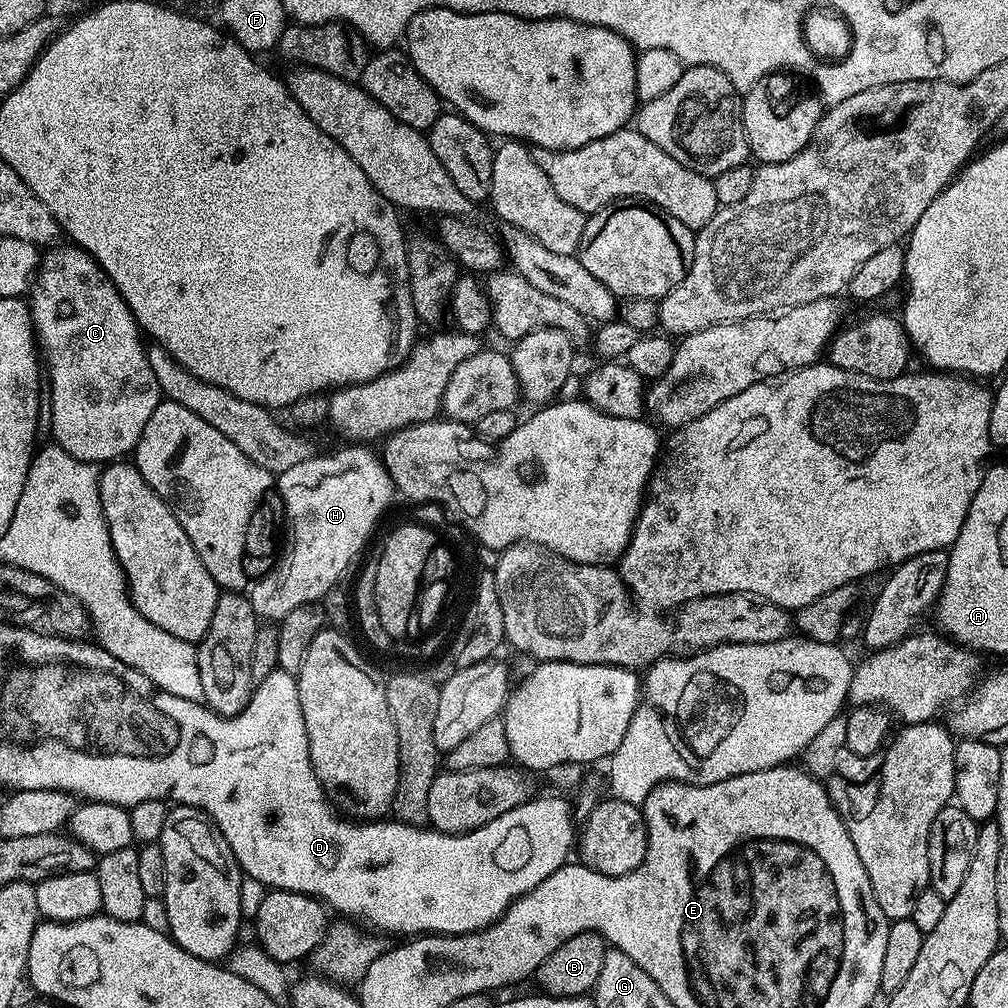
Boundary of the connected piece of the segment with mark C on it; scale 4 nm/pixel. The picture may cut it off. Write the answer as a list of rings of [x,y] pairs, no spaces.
[[[67,246],[68,248],[53,247],[51,250],[43,253],[39,269],[36,273],[36,279],[30,289],[31,295],[44,295],[43,300],[31,301],[30,311],[32,314],[32,331],[36,333],[39,347],[42,349],[43,359],[48,359],[46,368],[46,380],[50,385],[50,391],[53,398],[53,428],[51,439],[59,444],[62,450],[66,450],[74,458],[85,460],[97,466],[107,465],[109,462],[119,461],[121,458],[135,449],[138,438],[142,438],[142,430],[146,430],[146,422],[150,422],[150,414],[154,414],[154,410],[161,402],[162,393],[158,386],[158,378],[154,378],[154,370],[150,370],[150,362],[146,351],[146,340],[142,335],[142,329],[137,324],[134,314],[130,310],[130,306],[126,306],[126,302],[122,298],[122,294],[118,292],[112,280],[104,273],[99,262],[85,252],[79,246]]]

